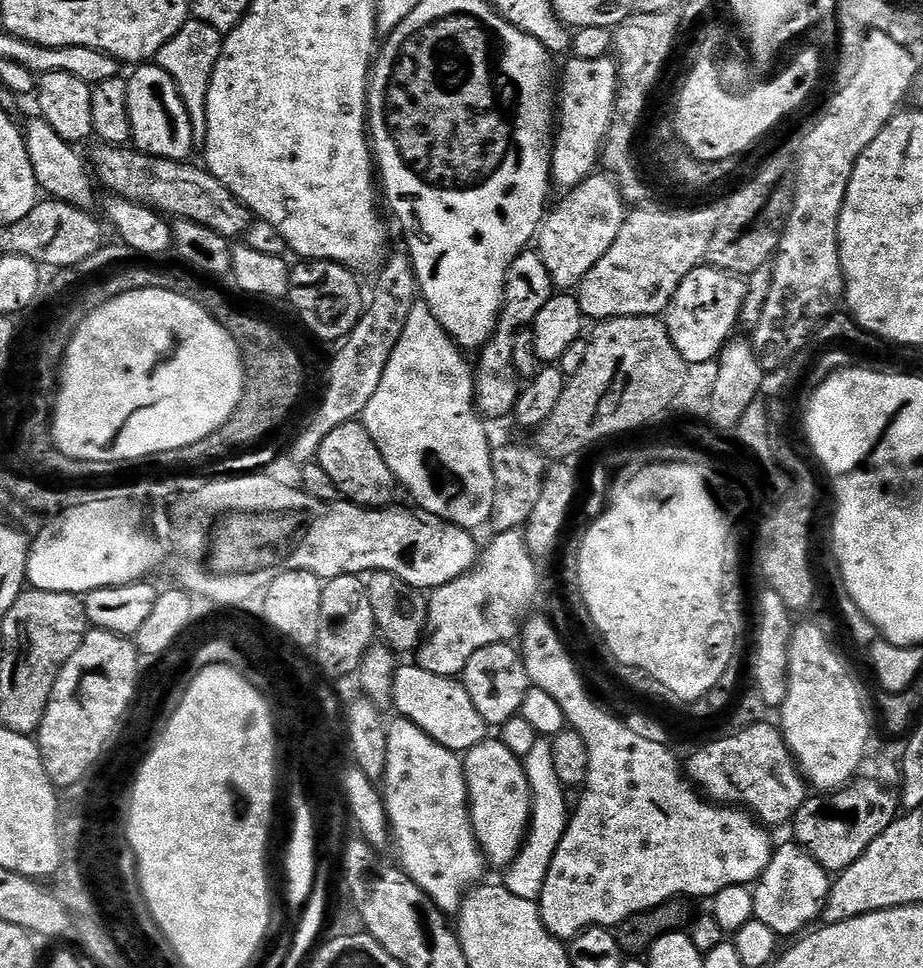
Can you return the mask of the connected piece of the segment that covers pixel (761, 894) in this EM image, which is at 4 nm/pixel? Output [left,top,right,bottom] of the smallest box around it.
[753,841,831,937]

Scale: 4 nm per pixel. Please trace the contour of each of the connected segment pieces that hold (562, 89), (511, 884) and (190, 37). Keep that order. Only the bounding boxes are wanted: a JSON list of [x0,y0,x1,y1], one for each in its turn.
[[552,56,618,190],[502,738,570,901],[154,18,222,146]]

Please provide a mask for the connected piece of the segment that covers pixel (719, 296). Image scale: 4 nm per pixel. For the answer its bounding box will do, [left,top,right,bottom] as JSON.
[666,266,747,365]

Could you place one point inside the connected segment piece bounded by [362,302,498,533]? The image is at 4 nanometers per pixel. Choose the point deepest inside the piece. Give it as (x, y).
(425, 406)

